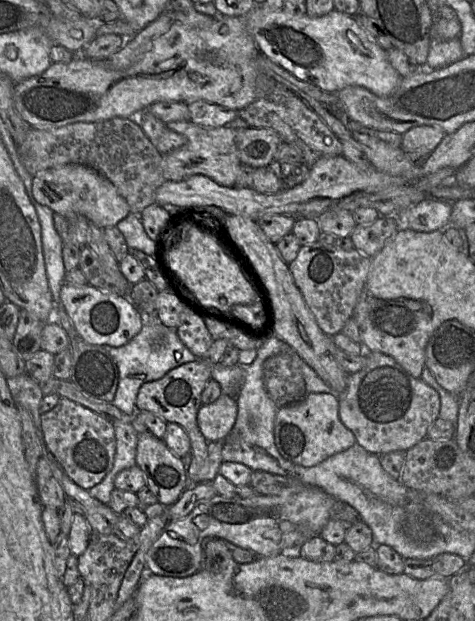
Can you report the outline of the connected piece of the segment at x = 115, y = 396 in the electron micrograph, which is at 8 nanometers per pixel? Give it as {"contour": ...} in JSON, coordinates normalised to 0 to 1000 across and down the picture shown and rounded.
{"contour":[[[133,490],[116,493],[109,517],[139,531],[154,565],[147,614],[179,638],[234,649],[267,668],[288,668],[288,634],[303,617],[333,612],[360,594],[419,578],[385,554],[371,530],[347,525],[328,510],[307,509],[297,533],[263,556],[194,556],[162,536]]]}

